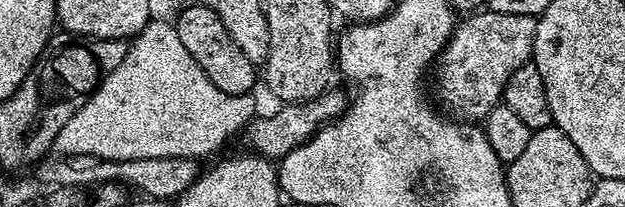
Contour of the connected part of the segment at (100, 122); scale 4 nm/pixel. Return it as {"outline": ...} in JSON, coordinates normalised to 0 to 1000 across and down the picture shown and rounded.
{"outline":[[[238,92],[232,135],[219,174],[210,179],[202,280],[195,280],[195,300],[189,300],[186,333],[170,382],[162,386],[154,440],[147,449],[147,469],[125,531],[125,551],[118,551],[118,570],[112,570],[112,589],[106,589],[106,609],[99,609],[99,628],[93,628],[93,667],[86,700],[91,739],[110,754],[155,754],[165,773],[285,763],[286,754],[328,763],[326,754],[336,749],[338,734],[349,729],[370,657],[382,662],[405,565],[411,556],[413,527],[410,527],[410,502],[403,488],[402,459],[382,464],[381,454],[362,454],[362,435],[349,435],[349,415],[342,415],[342,396],[336,396],[336,377],[330,377],[323,319],[317,319],[317,300],[310,300],[310,280],[304,280],[298,222],[291,222],[291,184],[285,184],[280,111],[269,101],[267,116],[262,97],[250,92]]]}

